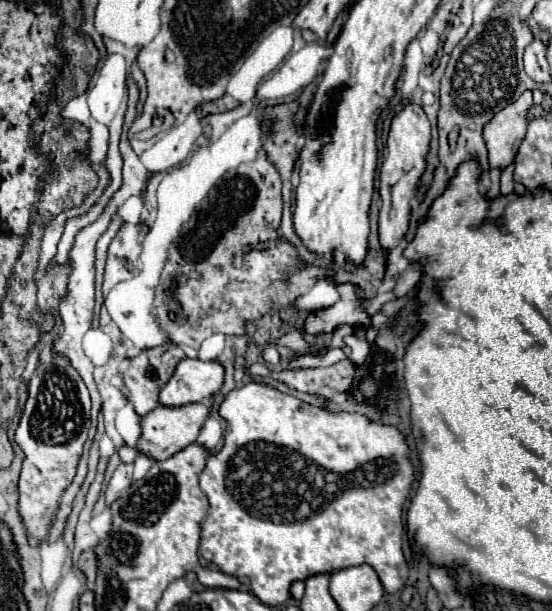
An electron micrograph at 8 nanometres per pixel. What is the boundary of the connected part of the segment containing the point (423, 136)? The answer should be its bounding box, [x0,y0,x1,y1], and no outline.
[380,103,430,253]

